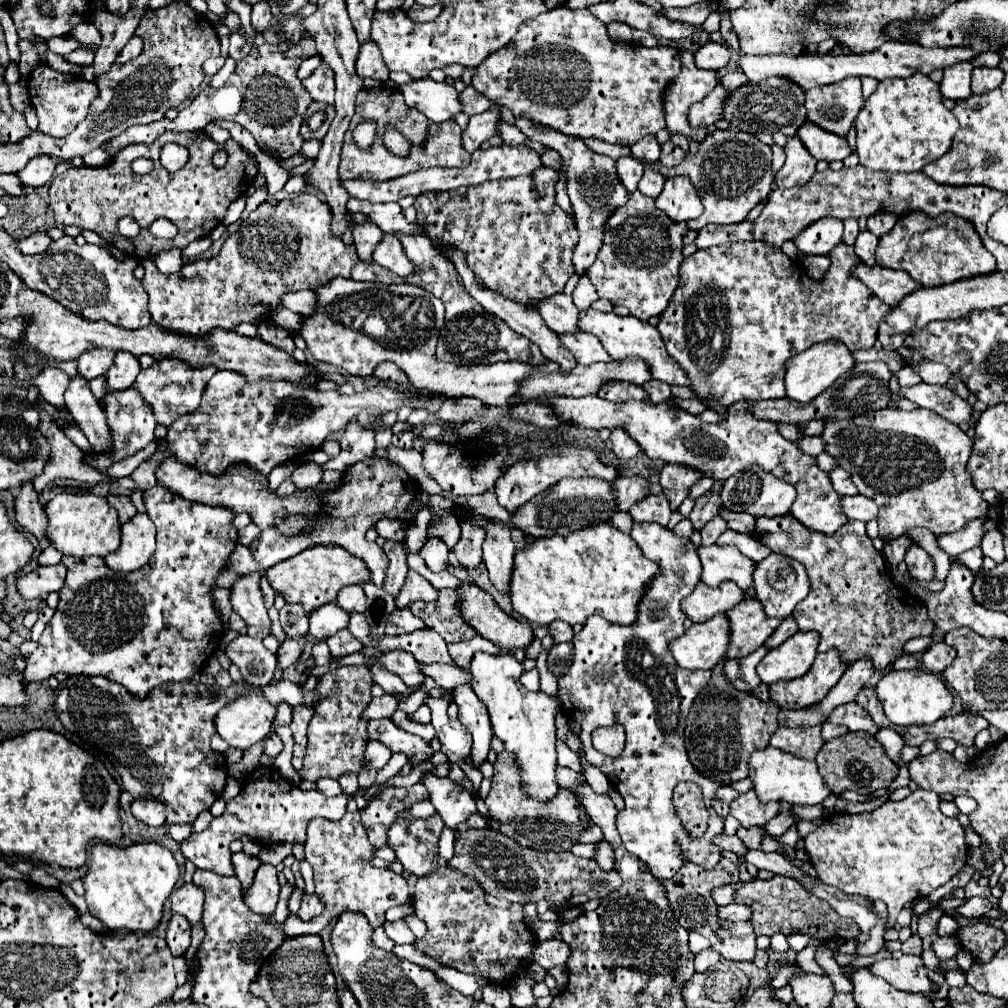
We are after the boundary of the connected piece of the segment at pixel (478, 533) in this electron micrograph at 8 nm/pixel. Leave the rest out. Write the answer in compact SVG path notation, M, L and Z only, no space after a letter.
M460 521L460 539L454 547L454 555L466 569L474 569L482 563L482 543L484 543L484 529L476 527L468 521Z

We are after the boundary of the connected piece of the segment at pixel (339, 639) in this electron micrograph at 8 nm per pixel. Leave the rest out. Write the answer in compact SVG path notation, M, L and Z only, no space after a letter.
M348 629L338 631L338 633L332 635L326 643L328 643L328 647L330 647L332 657L336 657L336 659L338 659L338 657L344 657L344 655L350 655L350 653L362 649L362 647L360 647L360 641L358 641Z

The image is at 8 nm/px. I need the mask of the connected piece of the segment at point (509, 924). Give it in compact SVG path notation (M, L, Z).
M446 863L416 881L416 889L412 895L412 907L414 907L414 915L422 919L428 927L426 935L418 939L414 947L444 967L452 967L468 975L484 977L492 985L510 987L518 979L520 967L532 963L532 951L536 945L536 937L530 931L530 927L524 923L524 905L512 903L506 909L488 905L486 891L480 887L480 883L476 883L476 879L468 879L466 875L460 875L460 871L452 871L450 867L446 867Z

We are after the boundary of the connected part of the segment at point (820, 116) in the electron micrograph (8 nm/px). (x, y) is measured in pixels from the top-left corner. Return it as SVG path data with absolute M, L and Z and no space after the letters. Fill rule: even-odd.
M858 77L806 91L808 119L840 137L848 135L862 103L862 83Z

